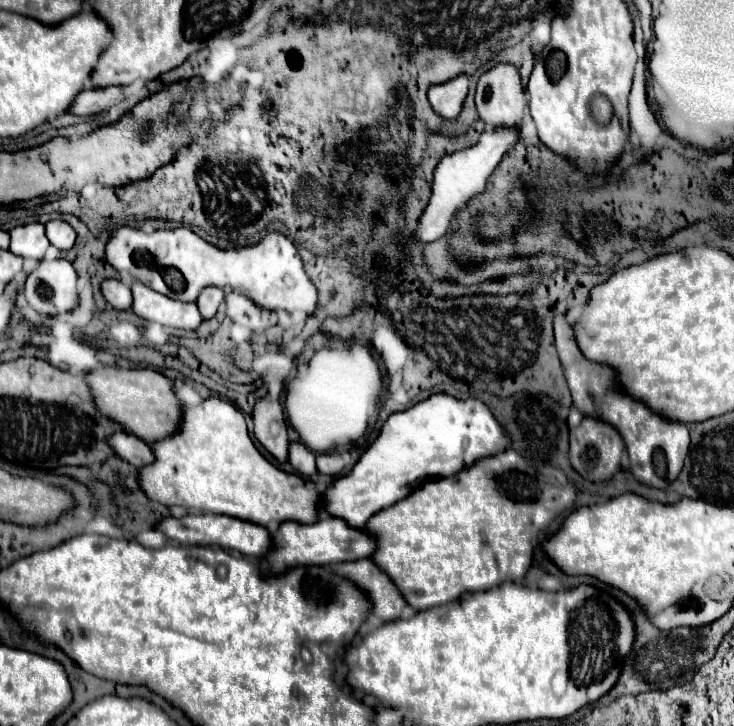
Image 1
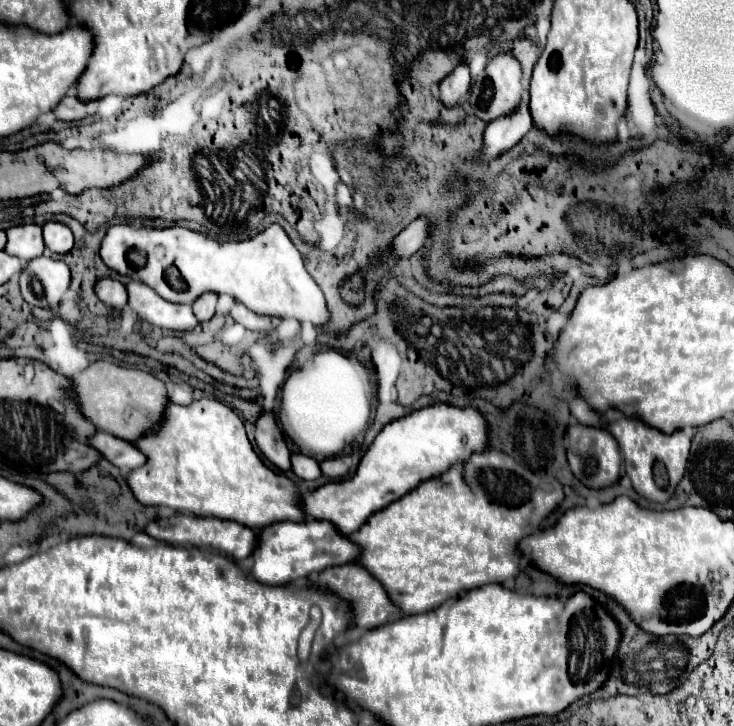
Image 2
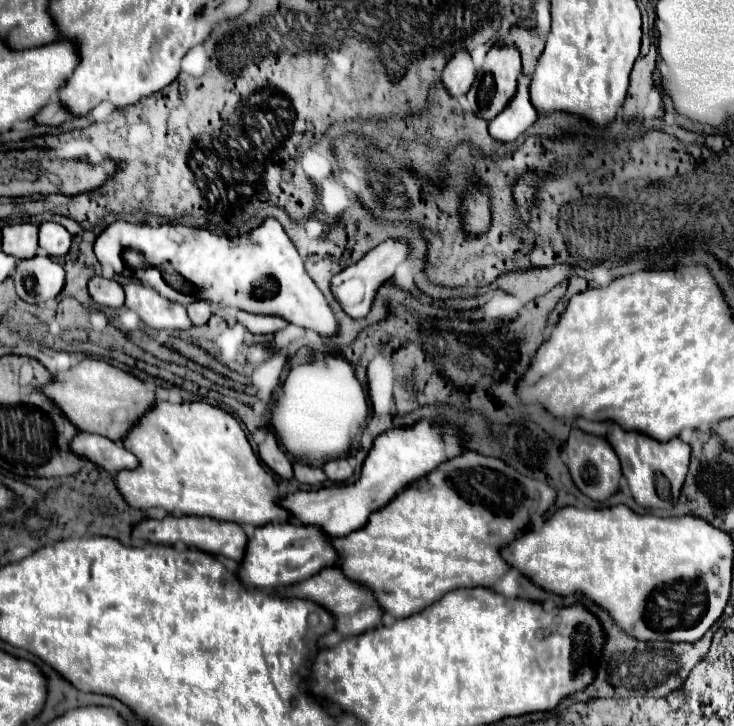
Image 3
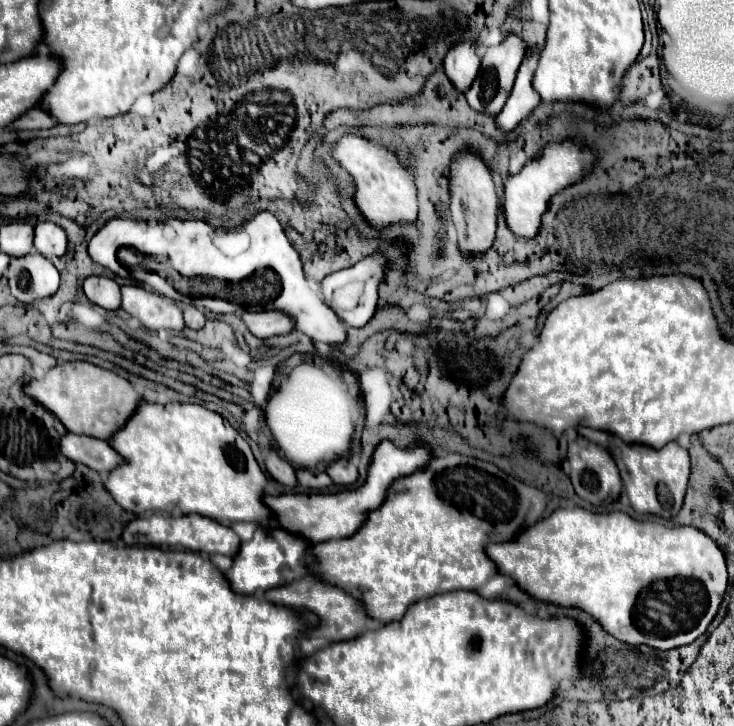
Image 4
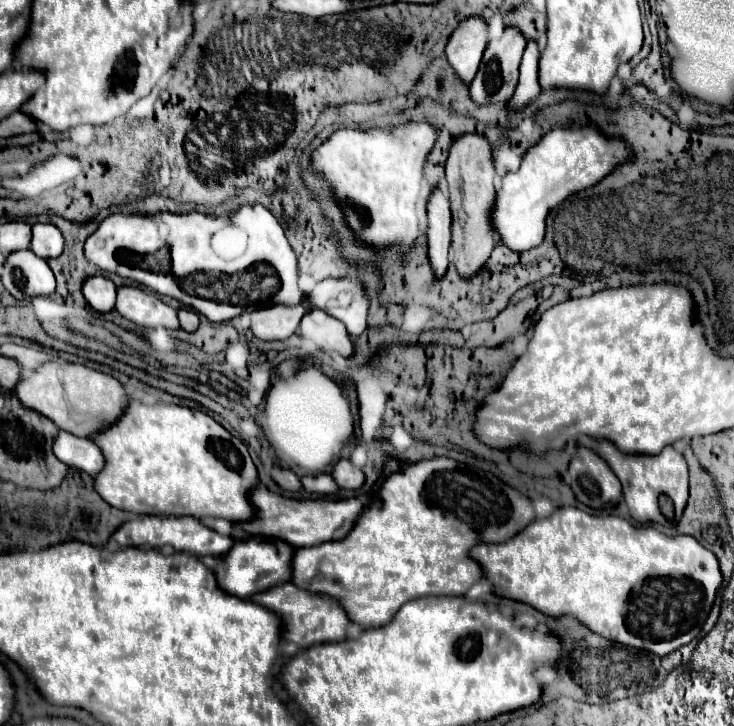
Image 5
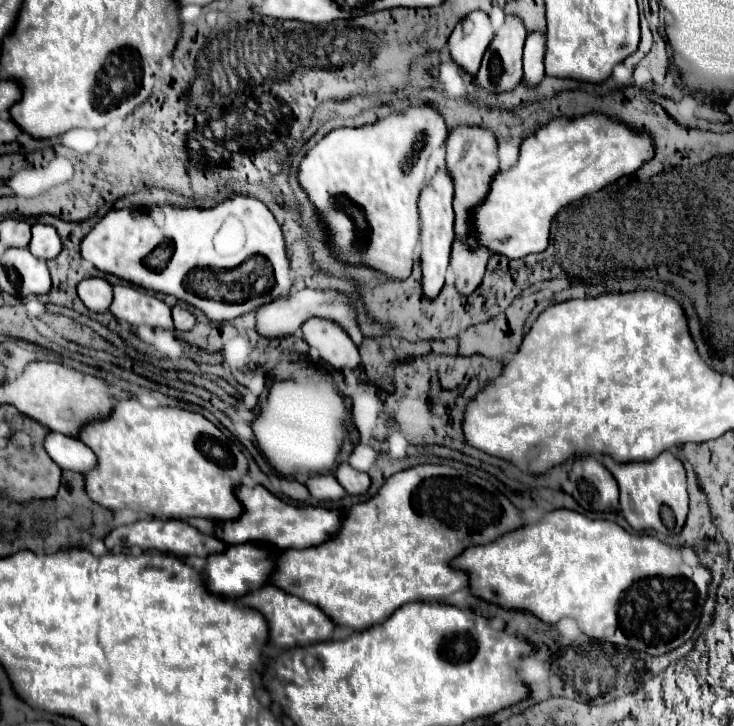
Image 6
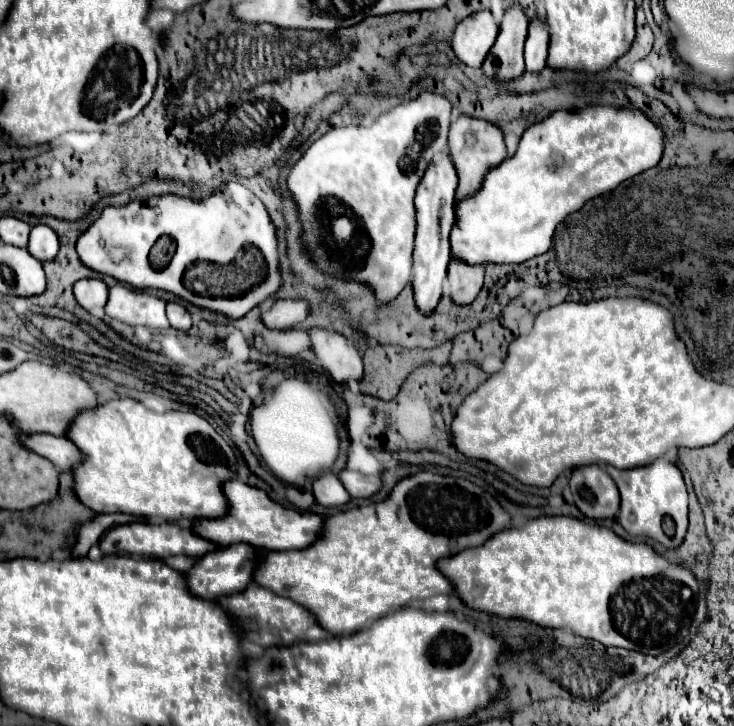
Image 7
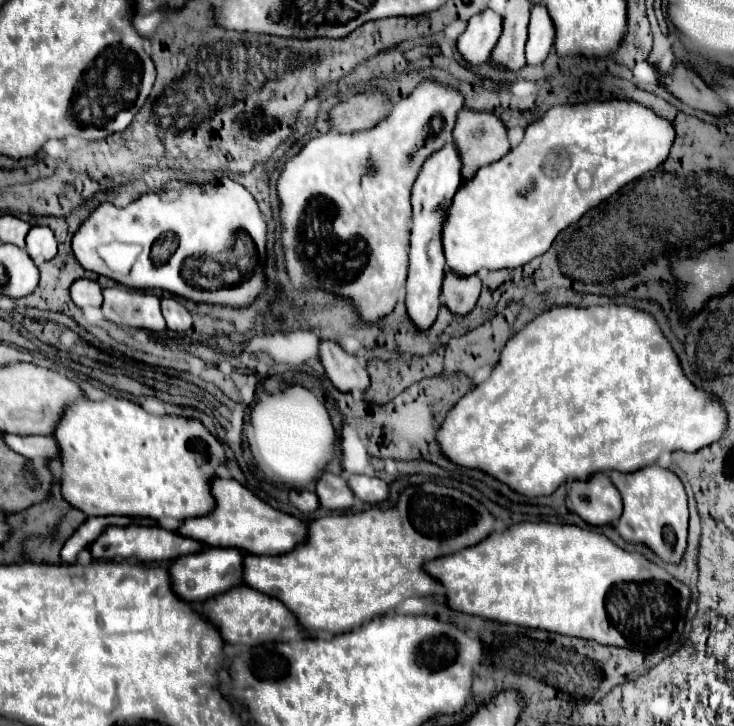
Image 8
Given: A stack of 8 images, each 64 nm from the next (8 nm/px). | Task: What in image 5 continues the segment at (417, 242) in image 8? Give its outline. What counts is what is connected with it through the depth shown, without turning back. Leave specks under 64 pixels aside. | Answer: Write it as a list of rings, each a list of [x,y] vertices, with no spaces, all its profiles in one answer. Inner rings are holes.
[[[436,188],[428,198],[428,248],[430,262],[438,276],[446,272],[450,246],[450,206],[448,196]]]

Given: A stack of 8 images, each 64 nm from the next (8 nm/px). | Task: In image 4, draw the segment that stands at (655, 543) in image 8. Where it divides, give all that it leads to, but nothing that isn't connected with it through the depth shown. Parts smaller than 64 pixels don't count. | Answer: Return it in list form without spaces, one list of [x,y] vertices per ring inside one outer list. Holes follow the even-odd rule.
[[[578,426],[578,434],[586,436],[588,440],[592,440],[600,446],[604,446],[612,454],[612,458],[616,460],[616,464],[620,468],[620,476],[622,476],[624,488],[628,492],[630,504],[636,512],[658,514],[658,516],[664,516],[664,518],[670,516],[670,510],[662,508],[662,504],[656,498],[656,486],[660,482],[664,482],[668,486],[668,490],[672,492],[676,510],[682,506],[682,498],[684,498],[684,492],[686,492],[686,482],[688,482],[688,472],[690,472],[690,456],[688,456],[688,450],[682,448],[678,442],[668,442],[664,448],[654,450],[654,448],[644,446],[644,444],[628,444],[622,438],[618,438],[616,434],[610,434],[610,432],[604,432],[604,430],[594,430],[594,428],[588,428],[588,426]]]

